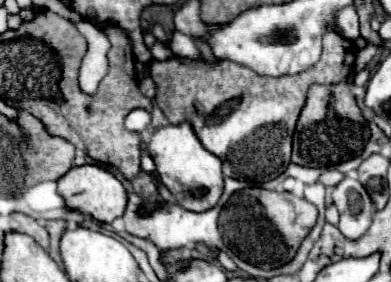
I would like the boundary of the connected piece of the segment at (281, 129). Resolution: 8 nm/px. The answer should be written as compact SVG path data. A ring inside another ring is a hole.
M326 29L324 51L320 61L298 75L286 75L280 79L262 77L256 71L216 59L208 41L196 37L196 47L204 59L172 57L166 61L150 63L150 77L156 83L156 103L164 111L170 123L188 119L208 151L222 159L222 171L228 177L262 185L276 179L290 165L292 135L300 111L306 103L306 93L314 83L346 81L354 69L356 49L340 33ZM194 103L200 103L204 113L196 111Z

